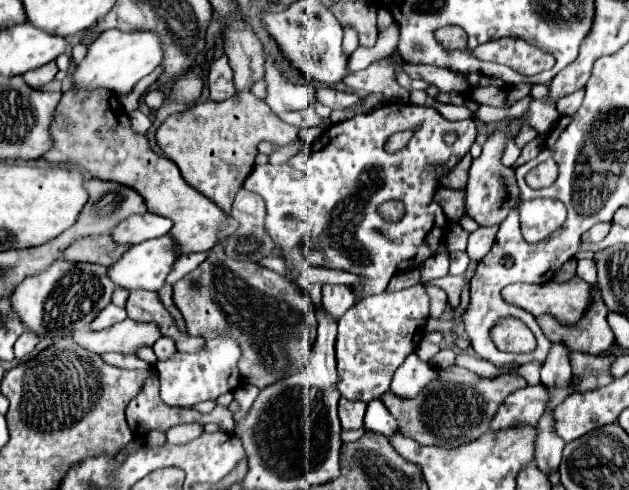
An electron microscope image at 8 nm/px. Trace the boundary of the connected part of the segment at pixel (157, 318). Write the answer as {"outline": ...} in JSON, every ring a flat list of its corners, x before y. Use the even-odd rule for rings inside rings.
{"outline":[[133,290,127,298,127,306,125,306,129,318,137,320,137,322,155,322,159,324,161,332,169,338,173,338,179,344,179,350,189,348,191,350,191,338,181,334,175,324,173,318,169,316,169,312,163,308,163,304,159,302,157,292,149,292,149,290],[187,344,187,346,185,346]]}

